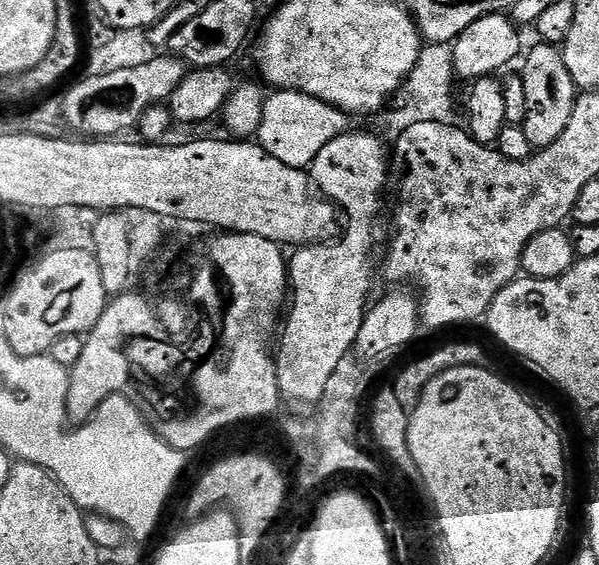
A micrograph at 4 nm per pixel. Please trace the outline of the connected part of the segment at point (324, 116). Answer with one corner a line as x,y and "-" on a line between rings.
280,89
272,92
263,102
263,118
257,134
262,145
273,159
289,163
289,167
306,170
317,159
317,151
333,139
348,132
348,114
313,95
299,93
295,89

